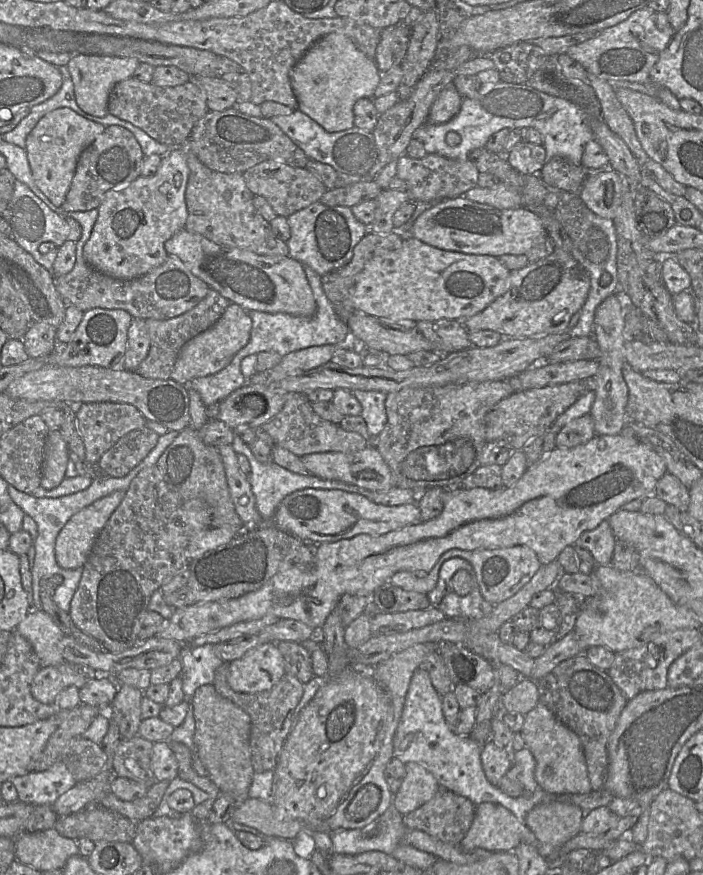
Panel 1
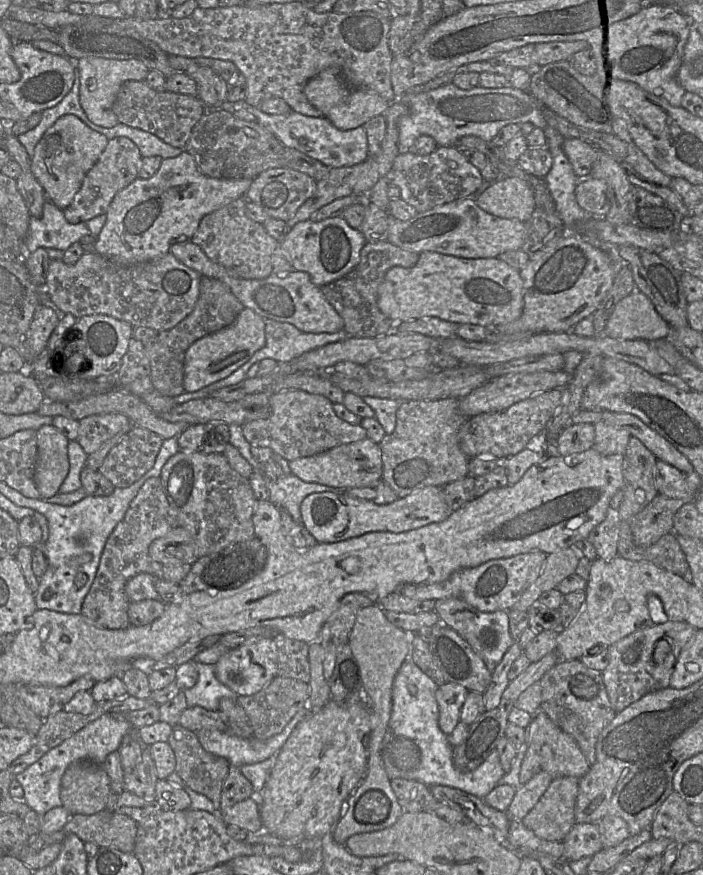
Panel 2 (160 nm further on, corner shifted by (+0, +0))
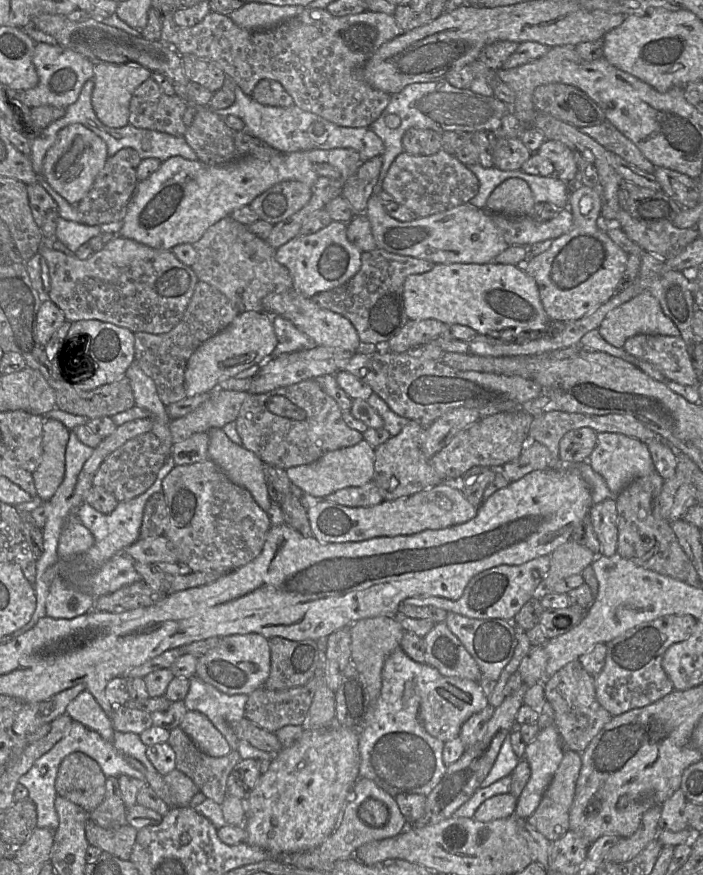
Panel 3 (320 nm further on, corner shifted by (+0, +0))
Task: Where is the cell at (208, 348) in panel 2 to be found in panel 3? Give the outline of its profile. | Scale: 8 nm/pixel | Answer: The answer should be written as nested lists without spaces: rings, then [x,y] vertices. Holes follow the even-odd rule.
[[[266,312],[240,313],[224,330],[202,343],[191,355],[185,370],[187,397],[210,393],[218,384],[239,372],[268,360],[278,344],[273,317]]]

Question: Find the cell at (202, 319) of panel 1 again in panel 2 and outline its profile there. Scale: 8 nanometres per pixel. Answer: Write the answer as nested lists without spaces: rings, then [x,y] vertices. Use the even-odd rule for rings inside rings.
[[[202,276],[199,296],[193,311],[175,327],[169,330],[135,327],[132,337],[140,341],[145,348],[150,362],[151,381],[154,389],[168,397],[176,397],[185,392],[183,378],[187,349],[200,338],[229,326],[243,309],[243,304],[227,285],[217,279]]]

